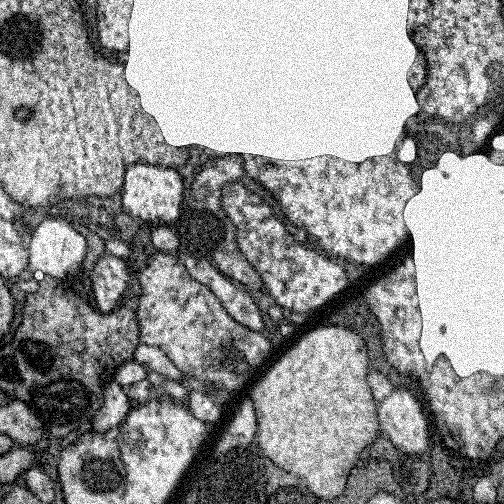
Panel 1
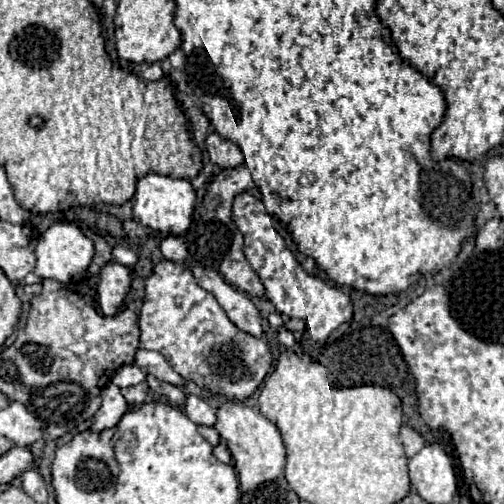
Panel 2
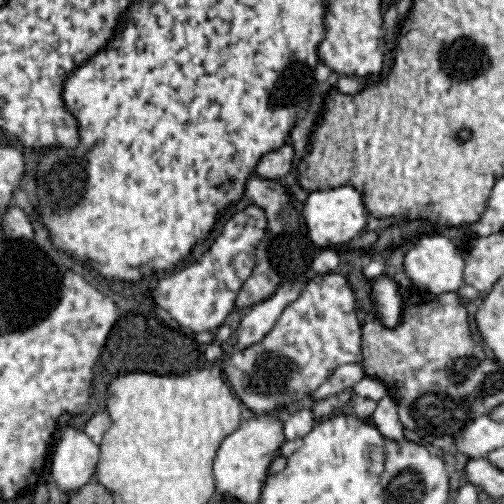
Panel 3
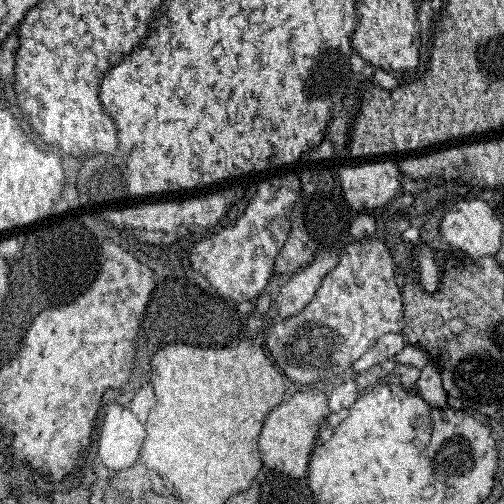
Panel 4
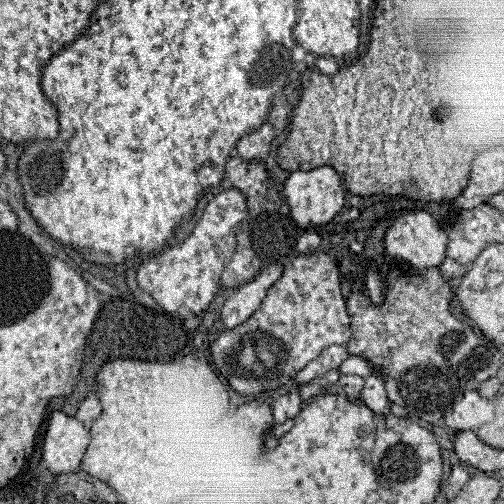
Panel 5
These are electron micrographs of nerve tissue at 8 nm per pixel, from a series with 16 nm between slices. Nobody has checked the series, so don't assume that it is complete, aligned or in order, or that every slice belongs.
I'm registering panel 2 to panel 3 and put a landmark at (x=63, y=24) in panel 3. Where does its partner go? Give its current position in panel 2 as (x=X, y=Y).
(x=444, y=36)

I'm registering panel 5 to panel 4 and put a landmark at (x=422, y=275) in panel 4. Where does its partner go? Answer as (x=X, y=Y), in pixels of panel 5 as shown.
(x=367, y=287)

